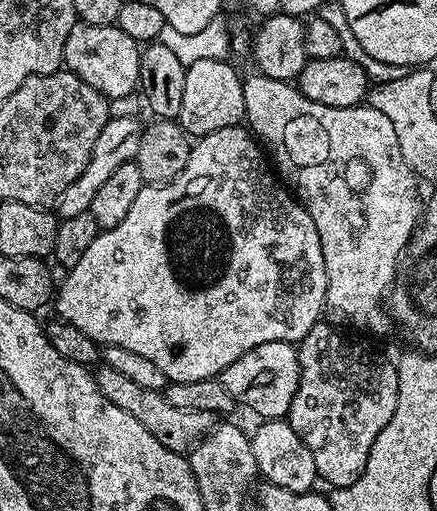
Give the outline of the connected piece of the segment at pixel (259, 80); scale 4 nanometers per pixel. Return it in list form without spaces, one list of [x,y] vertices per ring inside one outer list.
[[[248,76],[243,83],[247,112],[245,121],[250,132],[261,139],[269,153],[271,148],[270,156],[273,161],[275,156],[280,169],[278,172],[297,194],[298,200],[307,206],[313,227],[317,227],[321,255],[325,255],[326,312],[332,313],[336,322],[347,320],[355,329],[368,329],[371,333],[389,332],[393,329],[393,322],[381,302],[391,288],[397,262],[402,258],[407,242],[415,234],[421,216],[420,182],[402,158],[393,124],[389,123],[388,116],[366,104],[355,105],[352,109],[325,107],[325,103],[305,99],[305,95],[301,95],[292,82],[254,76]]]

